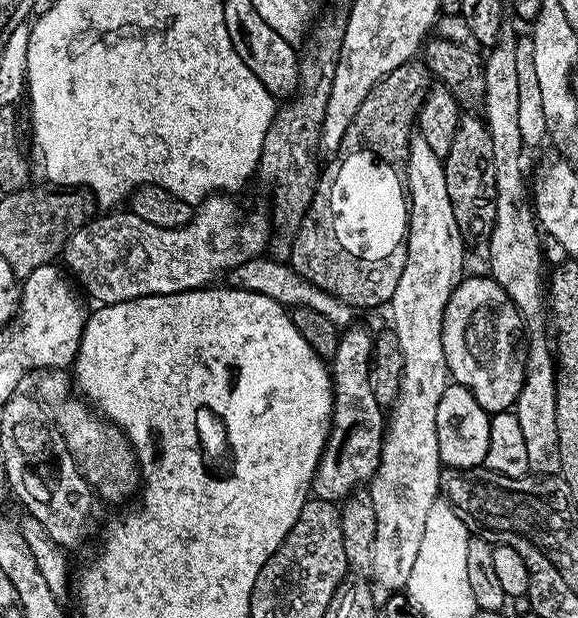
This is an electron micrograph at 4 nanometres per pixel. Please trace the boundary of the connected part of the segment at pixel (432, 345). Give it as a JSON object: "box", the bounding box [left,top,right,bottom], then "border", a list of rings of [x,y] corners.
{"box":[368,133,468,592],"border":[[[415,133],[410,139],[404,187],[409,205],[409,225],[405,234],[407,262],[404,264],[395,295],[388,305],[390,318],[394,321],[392,332],[400,344],[404,366],[398,395],[394,405],[389,407],[388,417],[384,422],[380,465],[368,483],[372,508],[376,508],[376,540],[372,544],[369,573],[374,574],[375,583],[378,581],[384,589],[390,590],[386,592],[401,591],[408,584],[408,576],[412,576],[412,567],[416,564],[416,552],[420,552],[420,539],[424,537],[424,520],[428,520],[432,504],[440,498],[444,467],[440,456],[440,440],[436,436],[436,408],[444,396],[450,378],[450,370],[446,366],[444,356],[442,321],[444,308],[448,308],[452,292],[464,277],[462,265],[466,262],[468,246],[467,239],[463,238],[456,224],[452,200],[448,200],[448,180],[443,159],[438,158],[436,152],[432,152],[432,147],[425,142],[420,133]]]}

